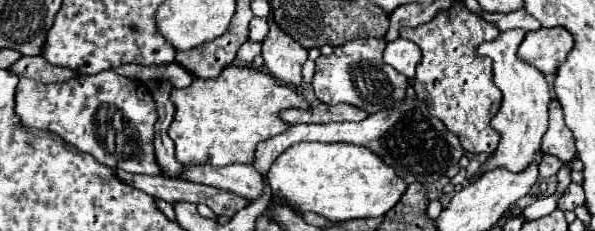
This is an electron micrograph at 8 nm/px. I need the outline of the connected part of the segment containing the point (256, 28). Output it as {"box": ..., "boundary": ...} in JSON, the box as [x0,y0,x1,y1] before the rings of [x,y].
{"box":[249,18,269,42],"boundary":[[[253,18],[249,22],[249,38],[255,40],[255,42],[261,42],[269,32],[269,26],[267,26],[267,20],[265,18]]]}

